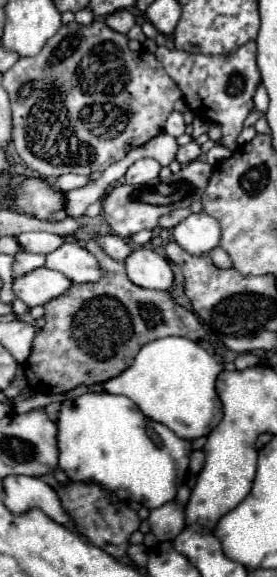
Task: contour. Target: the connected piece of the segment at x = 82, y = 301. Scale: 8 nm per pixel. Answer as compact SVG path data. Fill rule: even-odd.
M87 241L87 251L93 253L103 267L103 279L97 283L73 283L71 291L67 295L59 295L59 299L51 299L51 303L45 305L45 327L37 331L31 347L31 355L25 361L25 377L29 387L35 393L45 393L45 395L55 395L55 393L67 393L75 389L77 385L93 385L93 383L105 383L113 377L117 377L121 371L131 367L137 351L155 339L169 337L169 335L181 335L187 339L197 341L203 349L213 353L213 347L209 345L207 331L203 329L201 323L197 323L193 317L189 319L189 327L183 323L175 309L175 299L167 291L151 291L143 289L127 279L125 273L125 263L111 259L107 253L99 249L95 241Z

